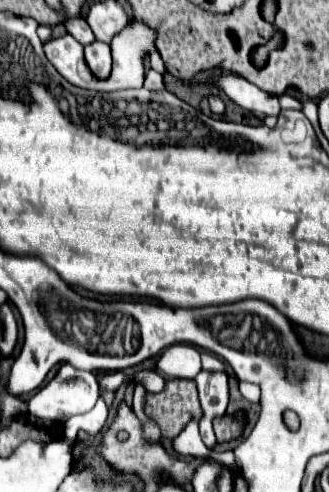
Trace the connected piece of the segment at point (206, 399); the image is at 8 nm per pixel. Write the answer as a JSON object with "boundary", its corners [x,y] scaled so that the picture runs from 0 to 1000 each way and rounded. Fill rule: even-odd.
{"boundary":[[[617,754],[605,766],[593,766],[605,811],[617,827],[617,856],[605,868],[641,868],[647,848],[684,843],[690,819],[696,819],[696,783],[684,758],[641,758]]]}

